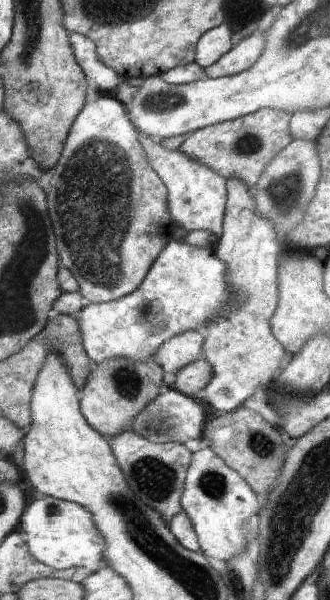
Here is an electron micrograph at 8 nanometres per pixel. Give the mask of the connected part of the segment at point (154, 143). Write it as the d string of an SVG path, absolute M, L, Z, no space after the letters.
M138 133L140 145L146 151L150 167L160 176L168 191L168 211L176 227L192 230L210 231L218 240L222 235L227 187L224 177L208 169L206 165L186 157L179 149L170 150L161 145L160 140Z

